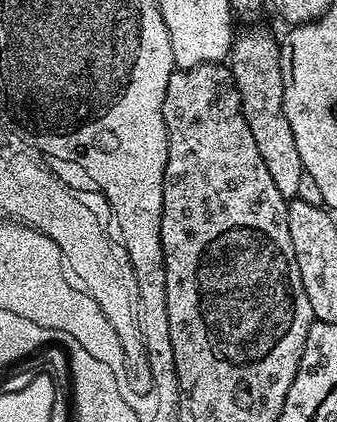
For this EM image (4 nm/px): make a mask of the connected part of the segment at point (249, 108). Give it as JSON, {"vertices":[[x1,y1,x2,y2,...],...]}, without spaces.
{"vertices":[[249,29,246,33,238,32,233,39,233,48,227,58,229,70,235,79,235,88,241,100,241,114,247,119,247,127,251,127,251,136,255,139,255,147,259,147,259,156,271,174,275,187,279,187,279,195,286,199,296,198,299,191,299,179,305,168,299,159,299,147,295,147,295,135,291,135,291,123,287,123,287,115,283,111,283,67,281,66,281,45,265,29]]}

